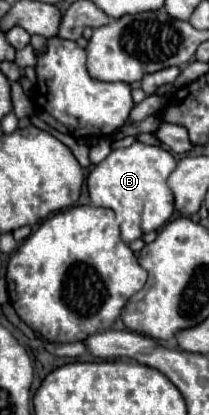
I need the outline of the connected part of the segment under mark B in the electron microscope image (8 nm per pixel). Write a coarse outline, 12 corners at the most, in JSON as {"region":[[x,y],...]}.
{"region":[[135,141],[87,177],[95,207],[113,209],[121,239],[175,213],[175,157]]}

